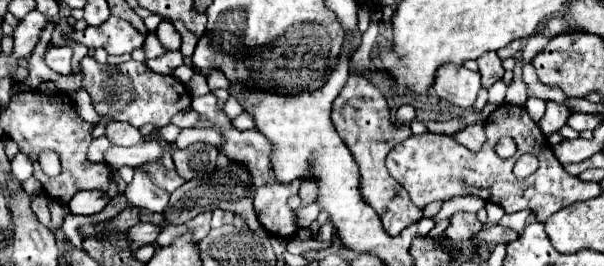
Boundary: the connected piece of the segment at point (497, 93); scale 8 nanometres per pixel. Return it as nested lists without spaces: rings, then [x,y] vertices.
[[[498,80],[494,86],[490,86],[488,88],[488,102],[500,102],[502,104],[502,100],[504,100],[504,94],[506,94],[506,84],[504,84],[504,80]]]

